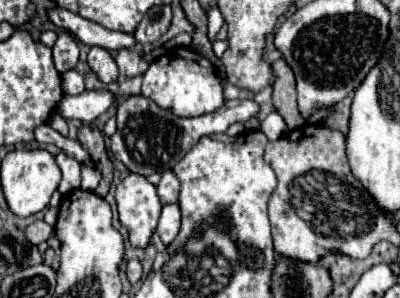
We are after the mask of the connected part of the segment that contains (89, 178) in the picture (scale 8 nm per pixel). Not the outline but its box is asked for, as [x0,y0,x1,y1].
[82,165,100,191]

